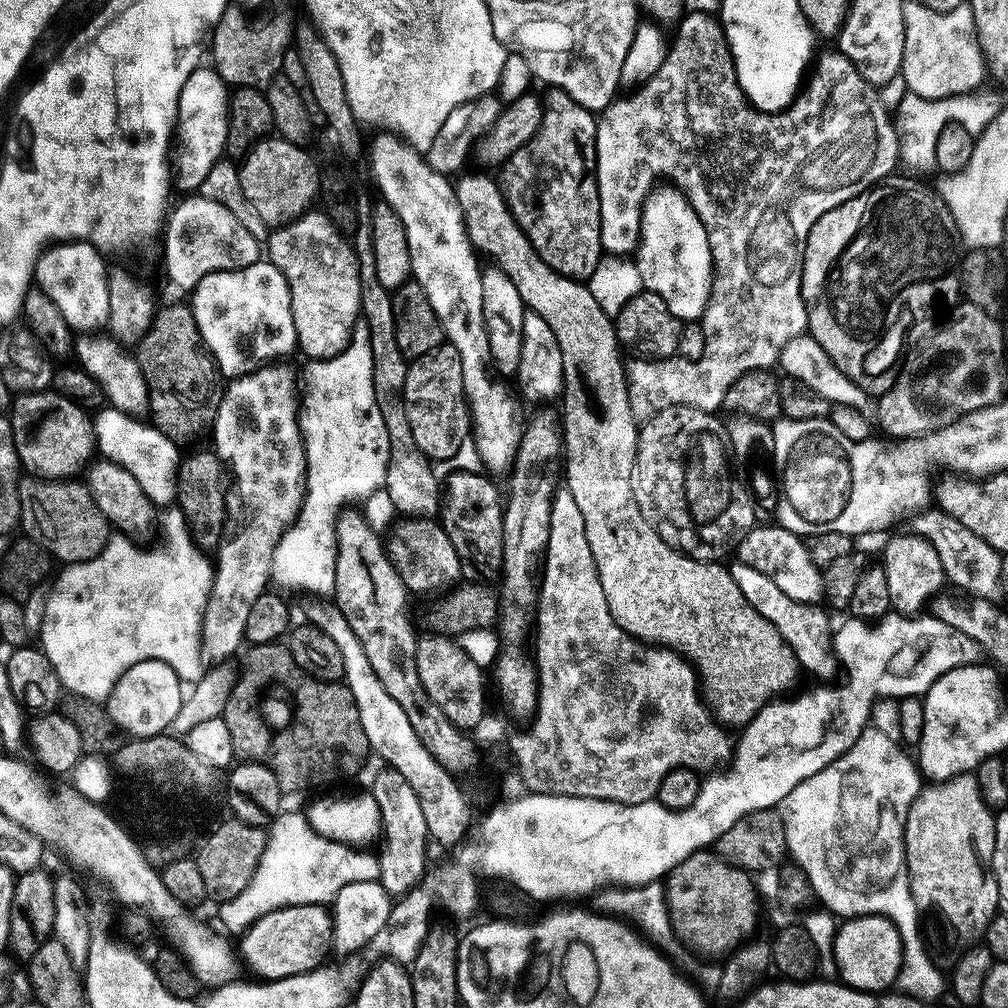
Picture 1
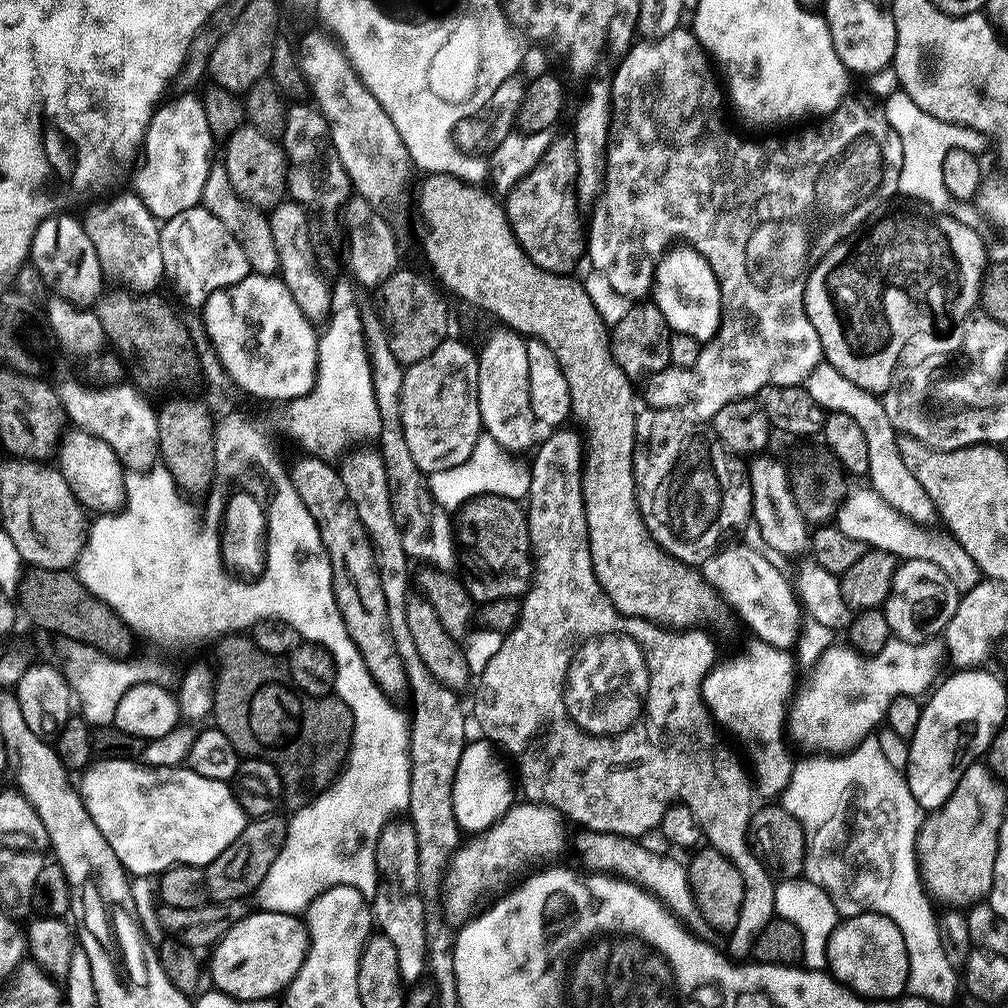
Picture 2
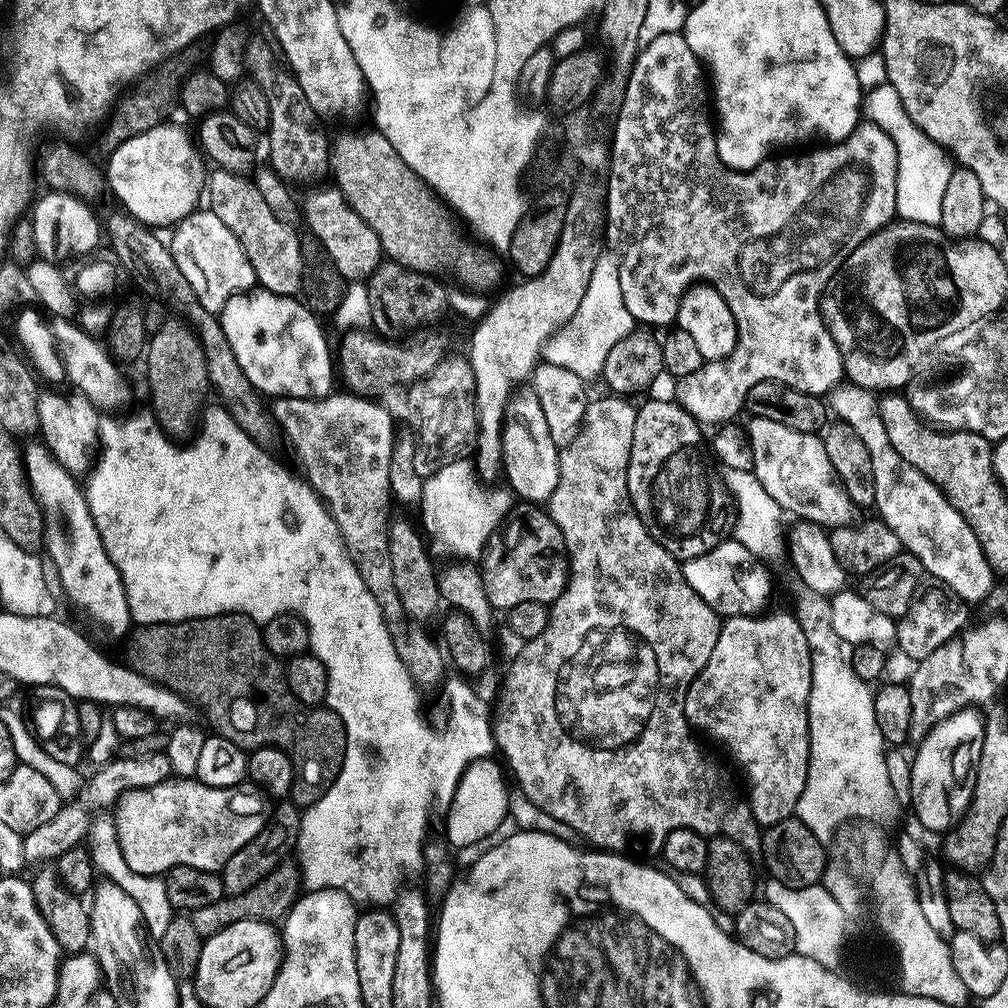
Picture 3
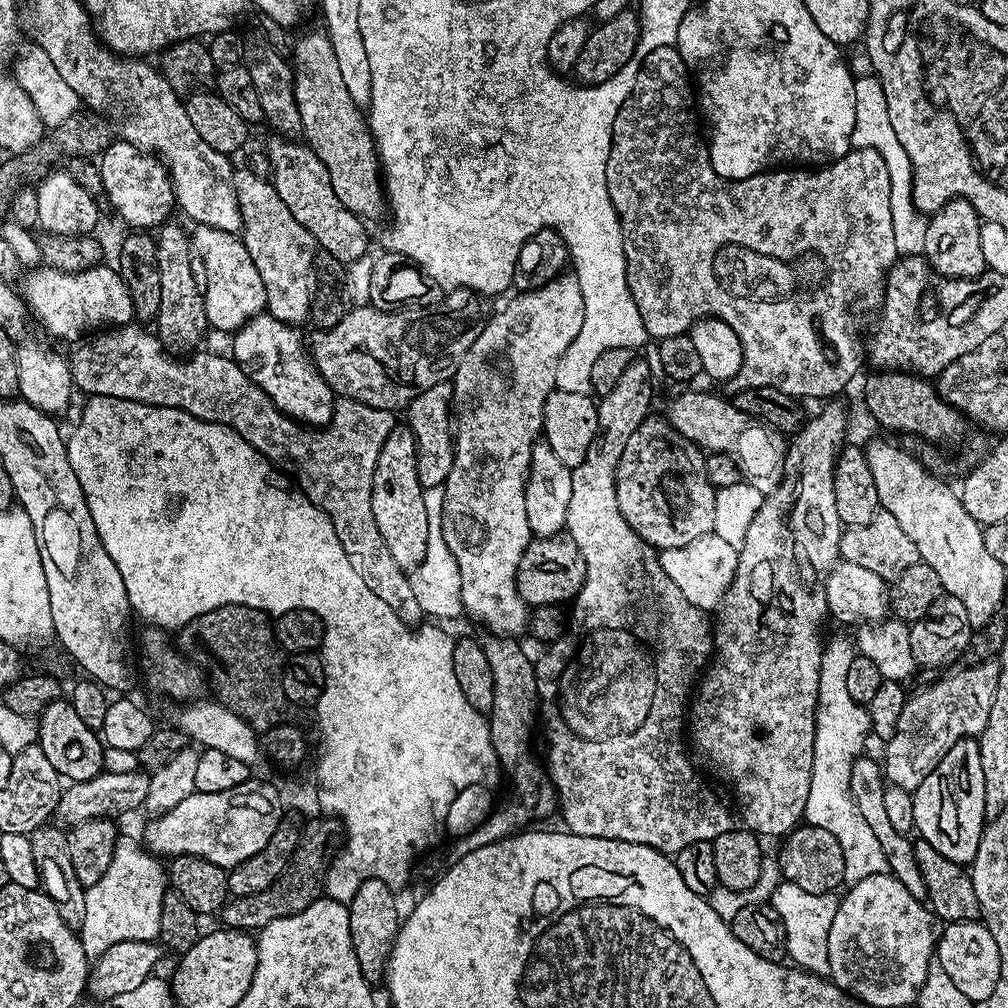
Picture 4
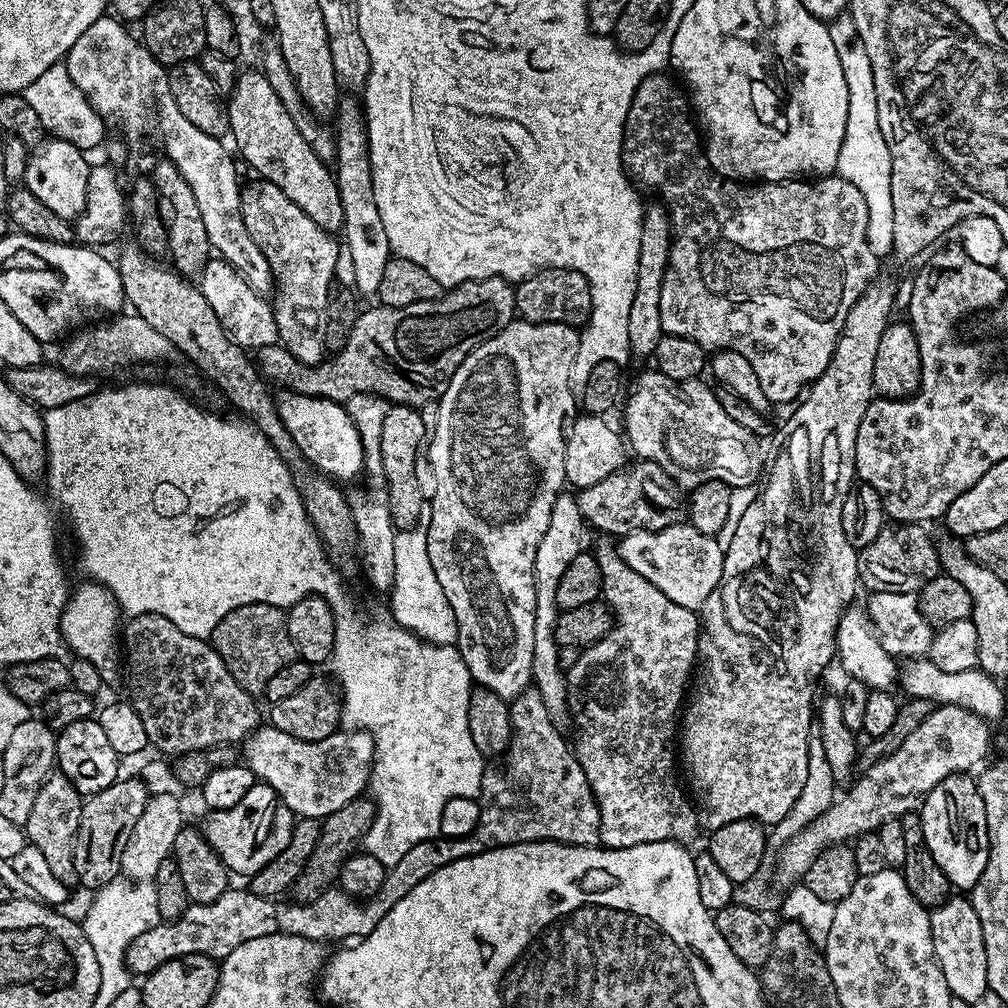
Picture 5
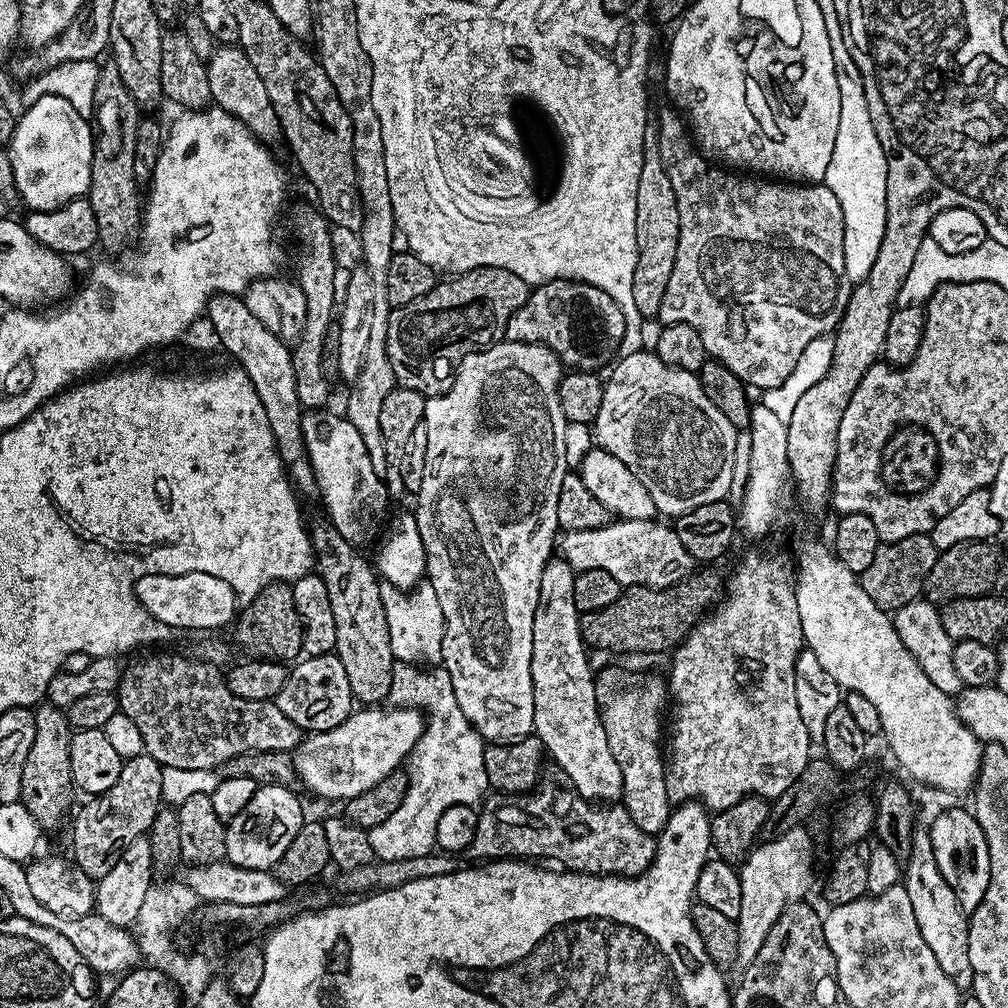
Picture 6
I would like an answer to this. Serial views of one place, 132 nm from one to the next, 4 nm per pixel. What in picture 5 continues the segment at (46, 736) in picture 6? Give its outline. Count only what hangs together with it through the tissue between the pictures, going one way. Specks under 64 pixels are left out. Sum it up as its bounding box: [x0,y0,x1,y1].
[22,770,84,886]

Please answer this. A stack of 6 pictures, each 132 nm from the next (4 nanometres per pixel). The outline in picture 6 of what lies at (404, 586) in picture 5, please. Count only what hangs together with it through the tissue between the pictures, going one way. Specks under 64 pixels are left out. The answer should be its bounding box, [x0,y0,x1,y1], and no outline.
[382,582,444,665]

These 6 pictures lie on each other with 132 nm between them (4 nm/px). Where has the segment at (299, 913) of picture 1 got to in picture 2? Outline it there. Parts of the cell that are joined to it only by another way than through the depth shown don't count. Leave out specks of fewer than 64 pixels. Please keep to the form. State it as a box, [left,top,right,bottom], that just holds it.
[212,911,308,1000]

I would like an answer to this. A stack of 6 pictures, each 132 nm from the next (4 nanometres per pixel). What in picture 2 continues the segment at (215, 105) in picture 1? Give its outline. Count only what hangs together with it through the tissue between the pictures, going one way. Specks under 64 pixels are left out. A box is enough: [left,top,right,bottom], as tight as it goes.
[134,94,214,222]

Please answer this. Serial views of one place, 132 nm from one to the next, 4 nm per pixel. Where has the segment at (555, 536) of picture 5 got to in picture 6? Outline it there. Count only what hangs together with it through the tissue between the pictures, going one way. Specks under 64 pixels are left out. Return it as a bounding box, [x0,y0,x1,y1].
[530,558,624,802]

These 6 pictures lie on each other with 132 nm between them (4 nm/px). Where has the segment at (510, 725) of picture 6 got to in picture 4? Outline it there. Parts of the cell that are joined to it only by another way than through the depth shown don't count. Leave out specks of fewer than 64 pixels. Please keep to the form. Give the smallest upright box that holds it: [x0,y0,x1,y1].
[442,274,584,638]

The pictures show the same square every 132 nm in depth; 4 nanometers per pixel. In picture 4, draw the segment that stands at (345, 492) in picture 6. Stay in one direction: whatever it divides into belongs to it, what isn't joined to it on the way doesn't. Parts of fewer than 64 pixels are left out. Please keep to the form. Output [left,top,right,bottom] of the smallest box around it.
[230,314,334,428]

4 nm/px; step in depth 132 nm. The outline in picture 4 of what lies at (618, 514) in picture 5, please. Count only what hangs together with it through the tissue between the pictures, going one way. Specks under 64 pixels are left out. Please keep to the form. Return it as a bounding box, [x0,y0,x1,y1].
[616,414,717,550]

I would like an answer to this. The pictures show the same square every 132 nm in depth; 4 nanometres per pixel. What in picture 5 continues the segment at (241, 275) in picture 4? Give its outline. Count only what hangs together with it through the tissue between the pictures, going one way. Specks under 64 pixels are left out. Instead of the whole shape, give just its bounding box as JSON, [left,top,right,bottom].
[198,258,278,350]

